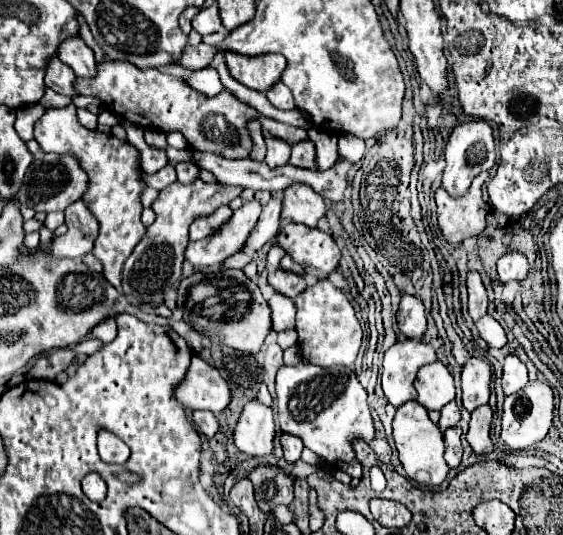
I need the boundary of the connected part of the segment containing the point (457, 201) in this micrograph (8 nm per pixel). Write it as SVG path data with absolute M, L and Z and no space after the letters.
M488 173L478 175L464 197L450 197L442 187L436 191L438 227L448 243L462 243L486 229L486 203L482 199L482 185L486 177Z

